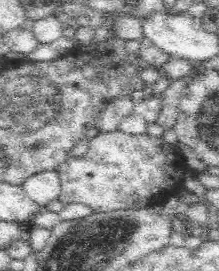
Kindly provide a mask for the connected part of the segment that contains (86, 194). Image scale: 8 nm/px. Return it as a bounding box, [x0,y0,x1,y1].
[57,131,187,212]

